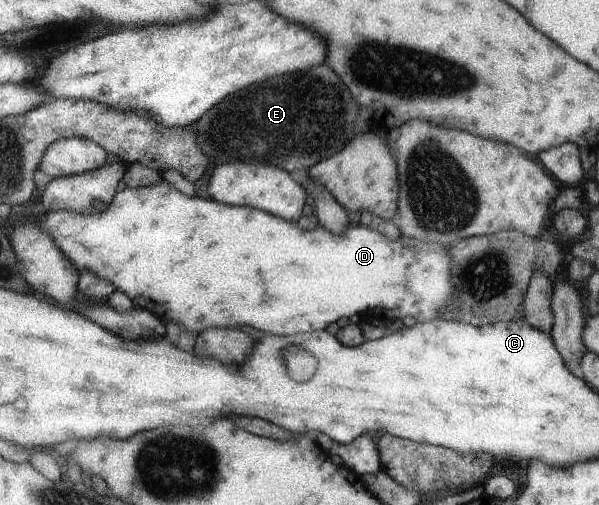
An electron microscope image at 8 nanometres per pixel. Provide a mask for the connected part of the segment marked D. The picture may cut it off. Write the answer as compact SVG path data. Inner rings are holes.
M162 180L158 181L156 185L148 185L148 187L122 187L118 190L118 195L114 195L109 205L98 213L78 213L70 210L44 211L43 214L38 214L34 223L46 231L48 235L53 236L66 259L69 259L79 272L90 271L90 273L98 275L100 279L111 281L115 289L130 295L129 298L133 300L133 307L146 309L158 317L162 317L164 321L176 321L178 325L184 325L184 329L188 329L188 331L202 331L206 327L232 327L232 325L252 327L254 325L256 331L264 331L264 333L272 333L272 335L294 335L294 333L310 333L310 331L324 329L328 323L332 323L340 317L348 318L350 315L358 315L362 320L368 317L374 317L374 319L386 317L390 321L412 317L418 323L424 323L424 321L438 319L440 309L446 309L446 307L458 309L456 289L450 283L450 257L448 257L446 247L436 245L436 243L408 239L404 235L390 241L379 231L358 225L354 217L352 220L353 222L342 231L342 235L334 235L334 233L326 231L326 228L320 224L314 227L312 231L304 231L290 220L280 219L276 215L270 215L270 213L253 207L222 205L214 199L182 195L170 183Z

